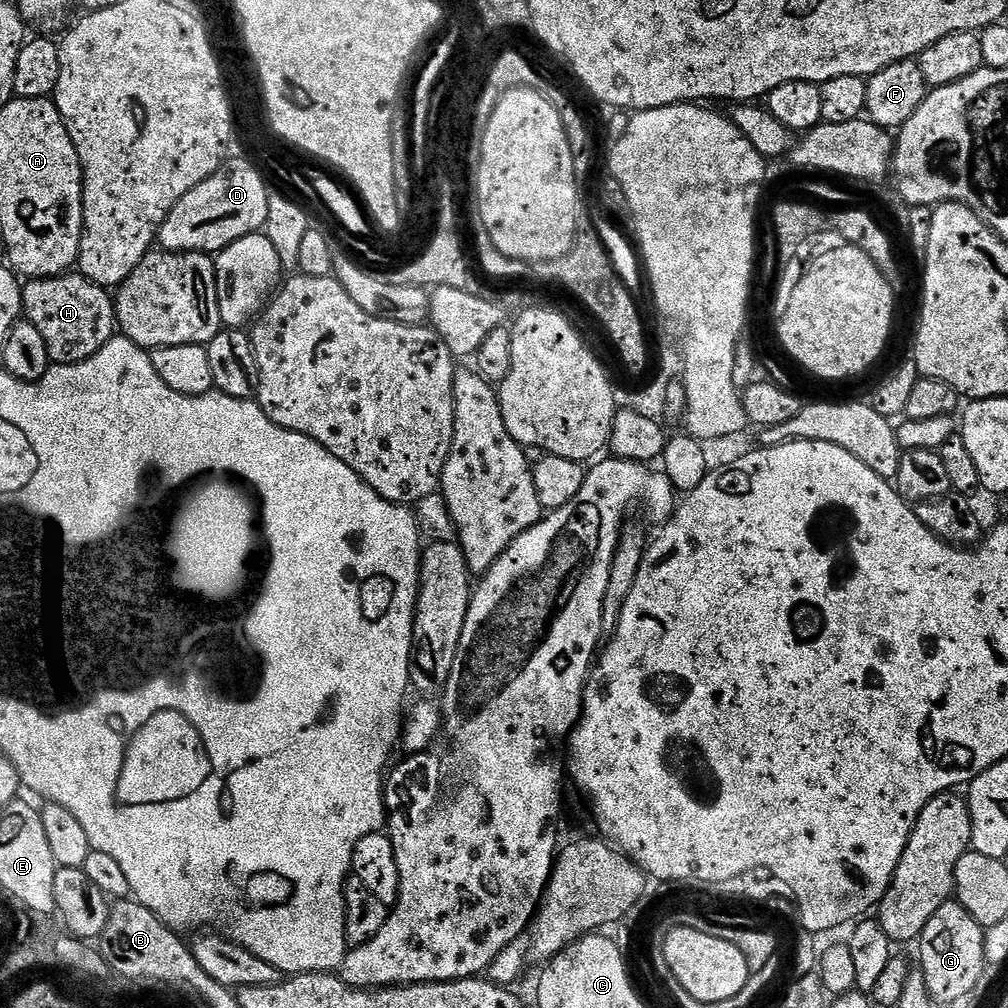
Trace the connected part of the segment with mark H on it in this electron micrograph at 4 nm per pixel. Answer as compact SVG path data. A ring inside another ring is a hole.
M65 274L51 276L45 280L29 279L23 285L22 291L24 293L23 315L38 330L38 334L42 334L52 364L77 364L88 360L94 354L98 354L98 350L102 350L102 346L106 346L106 342L110 342L113 336L117 335L116 306L109 289L87 280L85 276Z

